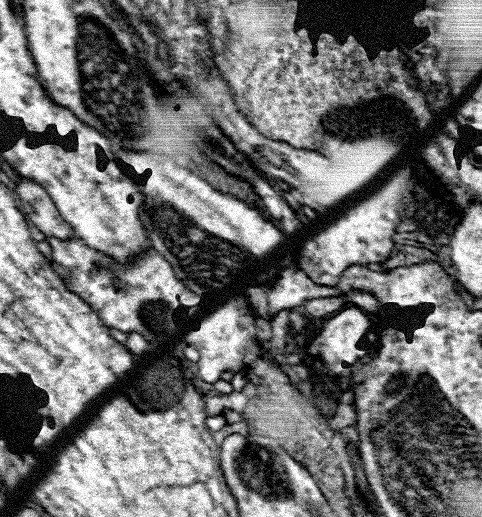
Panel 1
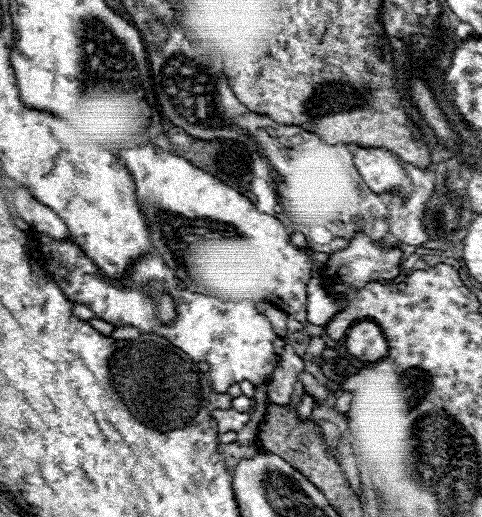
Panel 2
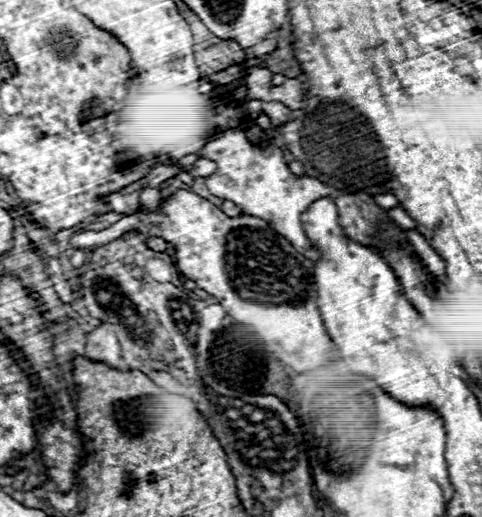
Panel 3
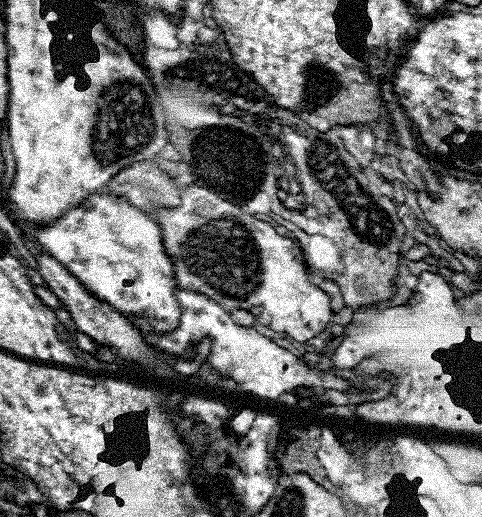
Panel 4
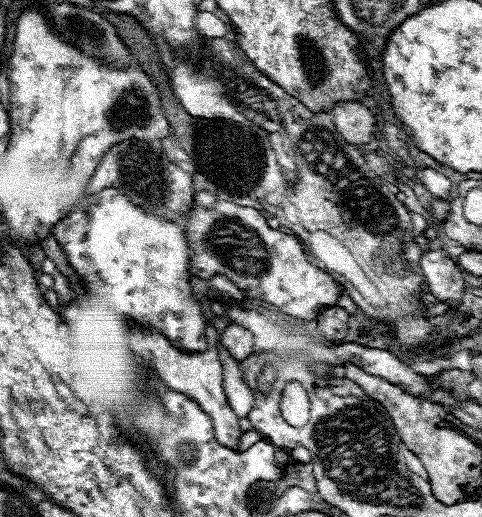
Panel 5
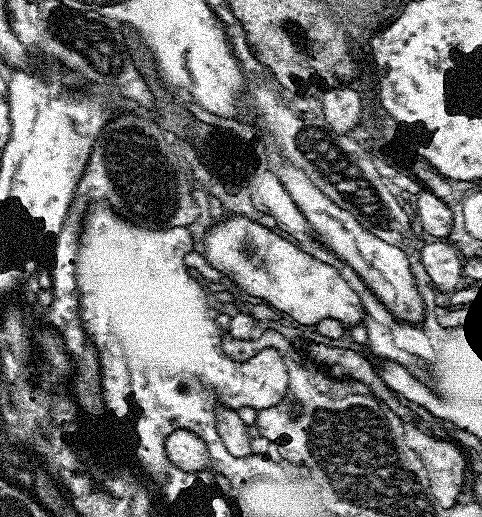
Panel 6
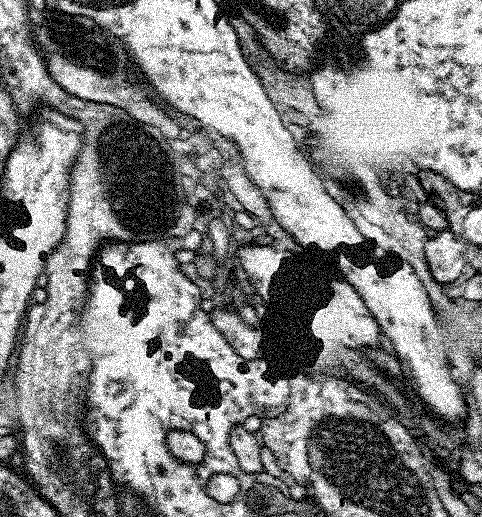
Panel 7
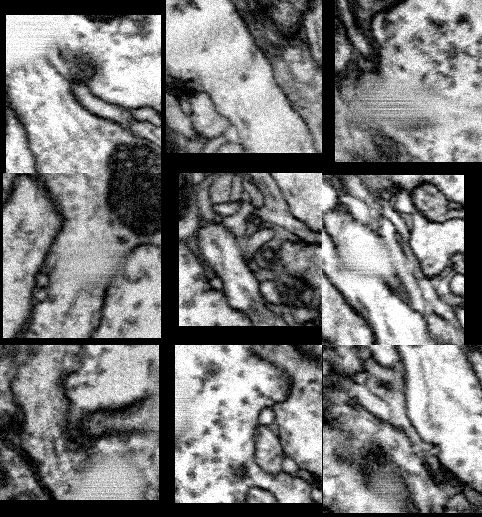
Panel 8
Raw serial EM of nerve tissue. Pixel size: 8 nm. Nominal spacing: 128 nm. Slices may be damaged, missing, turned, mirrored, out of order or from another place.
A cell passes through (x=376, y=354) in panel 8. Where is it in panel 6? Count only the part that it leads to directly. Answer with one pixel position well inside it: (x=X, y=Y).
(x=261, y=263)

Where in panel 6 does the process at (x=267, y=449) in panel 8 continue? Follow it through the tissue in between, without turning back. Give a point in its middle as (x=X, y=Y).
(x=235, y=434)

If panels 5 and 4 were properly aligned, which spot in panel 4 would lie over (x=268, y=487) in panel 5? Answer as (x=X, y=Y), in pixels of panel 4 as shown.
(x=273, y=468)

